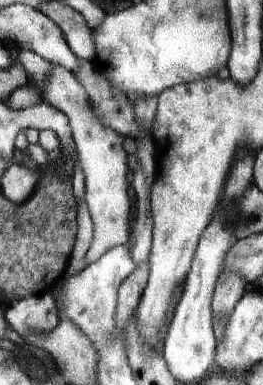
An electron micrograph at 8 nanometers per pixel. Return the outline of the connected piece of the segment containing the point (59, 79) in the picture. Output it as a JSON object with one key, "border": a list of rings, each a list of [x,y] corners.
{"border":[[[54,66],[50,77],[48,78],[43,93],[45,101],[43,103],[50,104],[59,109],[68,118],[71,127],[71,139],[76,145],[76,153],[79,158],[78,163],[83,169],[85,179],[84,199],[89,209],[93,221],[93,240],[91,247],[85,257],[87,265],[100,259],[109,249],[114,246],[126,244],[130,235],[128,229],[128,219],[130,219],[130,198],[128,198],[128,181],[126,180],[126,172],[128,171],[127,158],[128,154],[124,150],[124,138],[122,134],[115,132],[111,127],[105,126],[98,117],[93,114],[90,98],[87,96],[86,90],[79,84],[75,75],[67,69],[60,66]]]}

